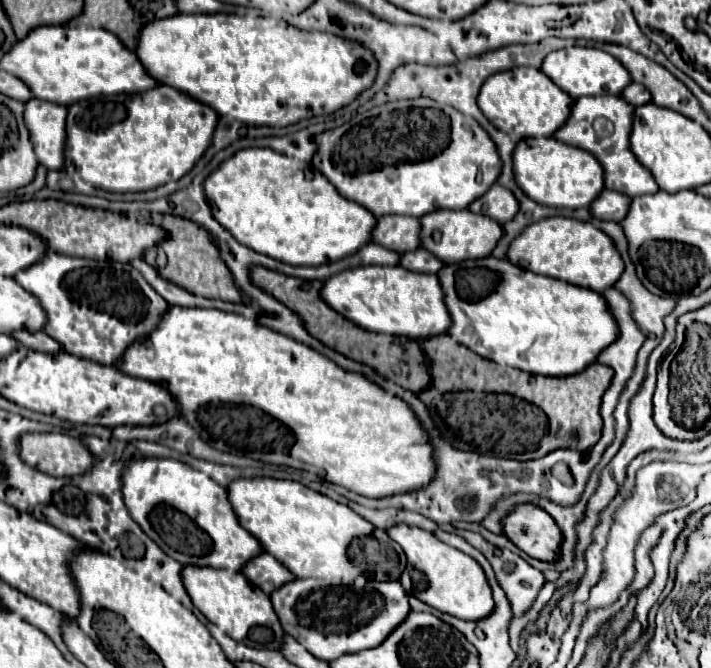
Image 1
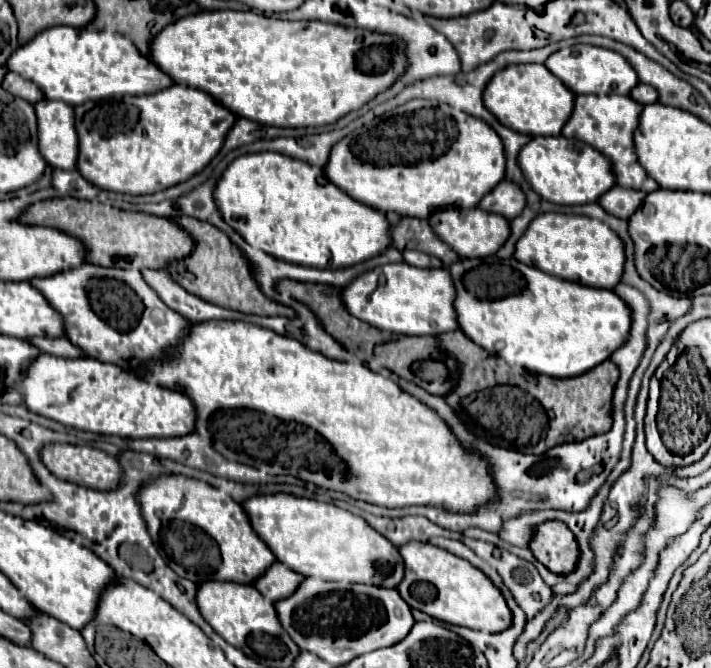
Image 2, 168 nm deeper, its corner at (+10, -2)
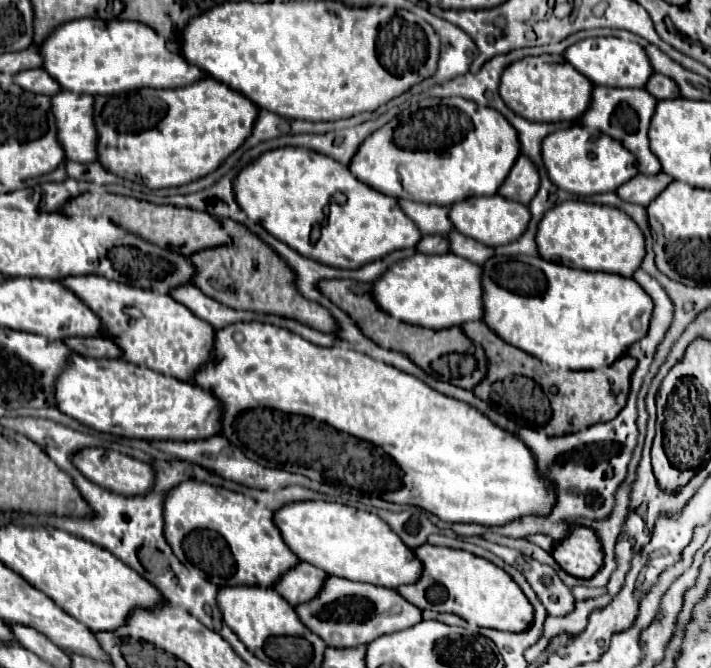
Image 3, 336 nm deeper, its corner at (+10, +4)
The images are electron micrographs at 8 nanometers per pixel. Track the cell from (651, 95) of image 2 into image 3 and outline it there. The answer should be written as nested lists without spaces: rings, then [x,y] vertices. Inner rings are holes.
[[[655,73],[653,77],[649,77],[645,89],[647,89],[655,99],[673,99],[673,97],[679,97],[679,91],[677,91],[675,81],[671,81],[669,77],[659,75],[659,73]]]

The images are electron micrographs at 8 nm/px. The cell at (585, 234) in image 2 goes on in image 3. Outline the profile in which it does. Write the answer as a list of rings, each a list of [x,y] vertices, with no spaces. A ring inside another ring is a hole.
[[[563,201],[549,209],[539,221],[535,243],[537,253],[545,261],[583,271],[607,271],[621,277],[631,277],[645,257],[645,237],[623,211],[585,201]]]

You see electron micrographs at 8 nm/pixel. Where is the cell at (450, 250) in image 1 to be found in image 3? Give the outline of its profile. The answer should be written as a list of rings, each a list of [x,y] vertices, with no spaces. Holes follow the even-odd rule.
[[[501,195],[491,197],[471,197],[469,201],[459,201],[457,205],[449,207],[449,219],[453,227],[463,233],[465,237],[471,237],[487,247],[499,247],[515,241],[527,227],[529,221],[529,209],[521,203],[507,201]]]

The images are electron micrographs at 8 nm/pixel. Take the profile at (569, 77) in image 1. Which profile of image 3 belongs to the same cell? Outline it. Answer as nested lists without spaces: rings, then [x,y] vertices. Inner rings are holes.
[[[591,37],[573,43],[565,53],[565,61],[583,73],[593,85],[605,87],[645,87],[653,69],[645,55],[645,49],[633,41],[623,41],[617,37]]]

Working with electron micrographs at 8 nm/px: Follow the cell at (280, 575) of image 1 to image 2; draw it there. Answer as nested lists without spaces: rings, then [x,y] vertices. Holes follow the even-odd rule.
[[[273,563],[273,567],[269,567],[265,571],[263,577],[259,577],[259,581],[255,581],[255,587],[271,601],[281,601],[291,597],[297,591],[297,585],[303,581],[305,577],[301,573],[295,573],[291,569],[287,569],[287,565],[283,563]]]

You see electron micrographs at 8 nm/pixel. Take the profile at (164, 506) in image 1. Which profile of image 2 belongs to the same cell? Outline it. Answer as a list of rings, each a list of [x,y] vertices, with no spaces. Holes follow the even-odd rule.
[[[161,475],[145,483],[137,499],[157,551],[179,577],[195,583],[233,581],[253,585],[275,563],[273,551],[253,531],[243,505],[205,481]]]

